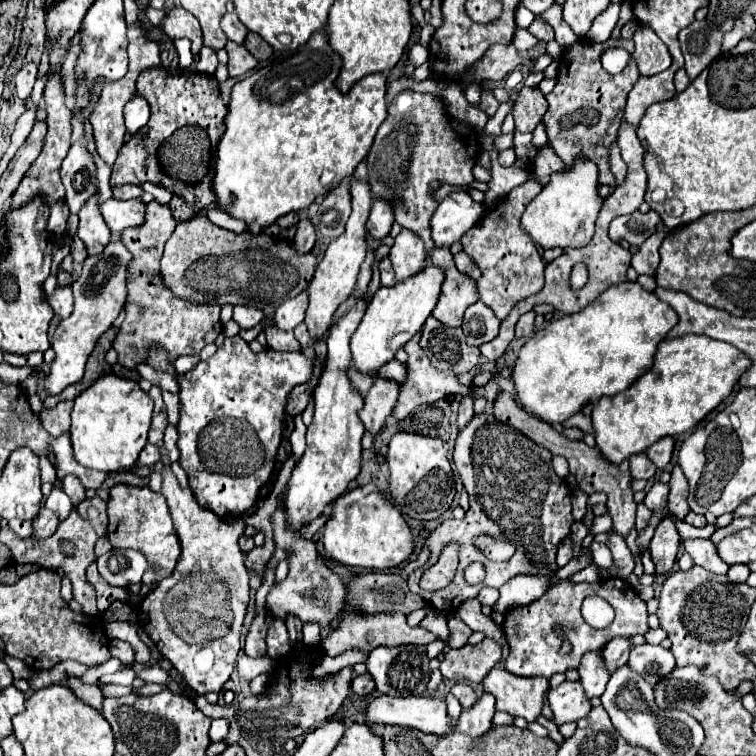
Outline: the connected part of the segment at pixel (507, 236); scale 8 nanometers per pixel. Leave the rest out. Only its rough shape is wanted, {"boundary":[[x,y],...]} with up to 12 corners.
{"boundary":[[535,174],[463,238],[481,300],[507,318],[543,290],[545,262],[521,228]]}

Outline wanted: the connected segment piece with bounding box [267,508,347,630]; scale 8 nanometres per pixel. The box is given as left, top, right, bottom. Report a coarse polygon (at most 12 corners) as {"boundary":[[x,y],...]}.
{"boundary":[[273,514],[289,574],[269,590],[267,610],[327,630],[339,618],[331,598],[347,584],[311,540]]}

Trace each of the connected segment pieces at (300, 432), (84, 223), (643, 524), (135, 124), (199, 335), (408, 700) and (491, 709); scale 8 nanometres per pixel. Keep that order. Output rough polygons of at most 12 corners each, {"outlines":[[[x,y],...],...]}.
{"outlines":[[[299,414],[293,418],[295,430],[289,442],[293,456],[301,458],[305,450],[305,424]],[[99,196],[79,210],[77,236],[89,256],[101,254],[109,228],[99,212]],[[637,506],[637,530],[643,532],[651,522],[651,510]],[[141,94],[125,106],[127,132],[135,134],[149,120],[149,106]],[[151,200],[123,230],[131,250],[113,348],[135,368],[147,346],[171,362],[215,342],[221,306],[175,298],[159,260],[177,222]],[[377,696],[365,722],[447,734],[455,722],[429,696]],[[483,694],[461,712],[455,730],[481,738],[491,728],[495,698]]]}

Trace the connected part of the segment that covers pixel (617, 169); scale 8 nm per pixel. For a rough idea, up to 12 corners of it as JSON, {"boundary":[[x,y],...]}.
{"boundary":[[617,144],[611,146],[611,170],[617,184],[623,184],[627,166]]}

